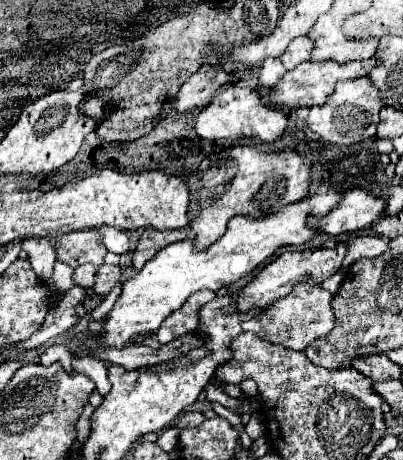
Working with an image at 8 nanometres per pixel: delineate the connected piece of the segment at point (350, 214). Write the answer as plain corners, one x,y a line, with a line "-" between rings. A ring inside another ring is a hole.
351,189
345,191
343,201
329,215
325,215
323,219
311,217
309,223
329,235
353,233
385,217
385,207
387,203
381,197
363,189

